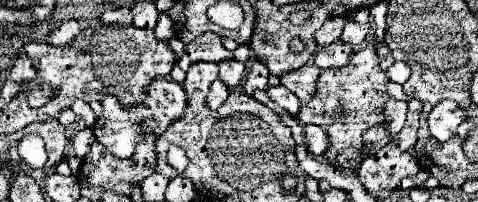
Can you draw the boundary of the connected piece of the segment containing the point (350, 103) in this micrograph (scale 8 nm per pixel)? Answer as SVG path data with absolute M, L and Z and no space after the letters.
M373 45L357 51L349 65L341 67L341 69L323 69L321 75L319 75L319 81L317 81L317 95L315 99L309 103L309 105L301 105L301 111L297 115L297 119L301 123L315 123L319 127L323 127L323 131L329 135L329 143L331 147L327 149L325 157L329 159L331 165L339 167L339 169L349 169L349 167L355 167L361 159L361 147L363 147L363 141L361 141L361 133L371 127L371 125L377 125L377 123L383 123L383 103L389 99L389 93L387 93L387 73L381 69L379 65L379 57L377 57L377 51Z

